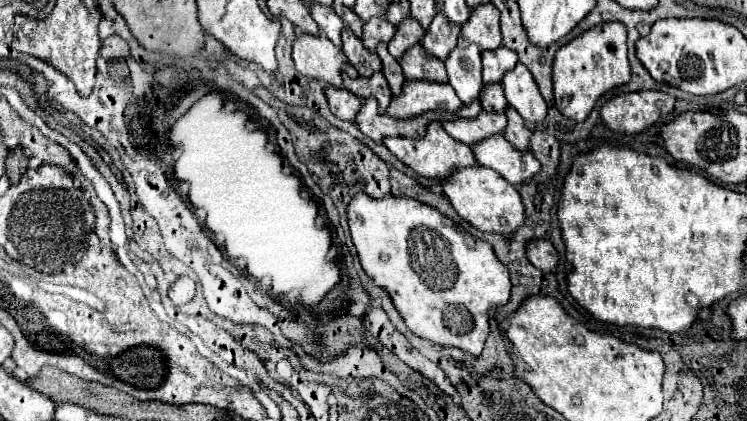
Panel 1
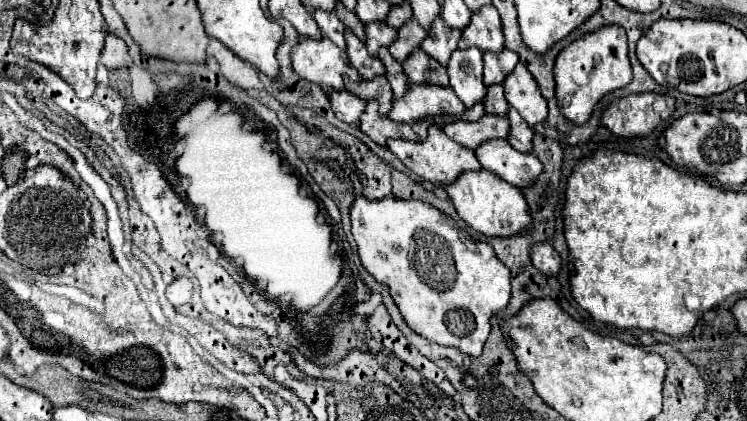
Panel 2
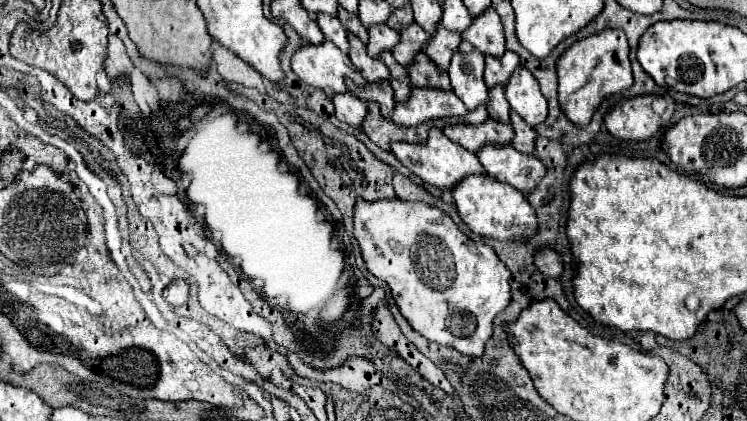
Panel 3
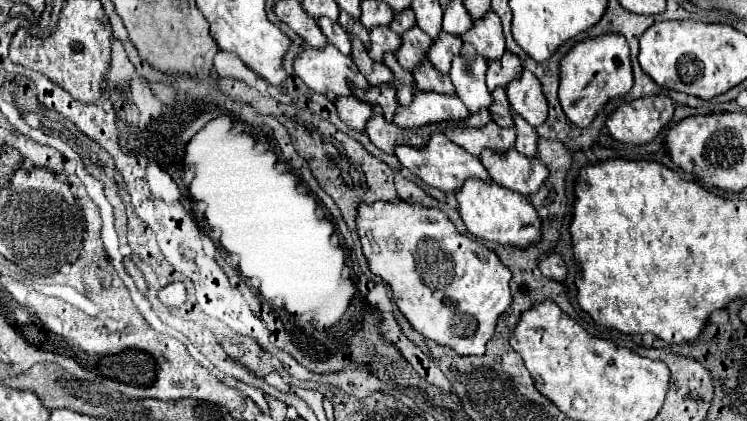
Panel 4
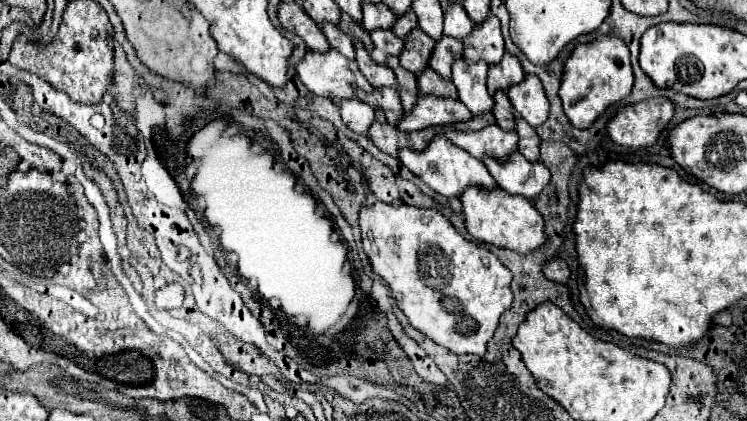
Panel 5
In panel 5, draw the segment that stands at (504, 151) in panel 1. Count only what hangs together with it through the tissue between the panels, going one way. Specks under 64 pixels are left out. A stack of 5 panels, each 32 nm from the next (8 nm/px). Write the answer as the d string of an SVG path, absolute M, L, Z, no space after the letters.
M512 152L512 156L508 156L504 162L490 156L484 156L482 162L500 188L512 194L520 194L528 200L536 198L550 180L550 172L542 162L524 160L520 152Z

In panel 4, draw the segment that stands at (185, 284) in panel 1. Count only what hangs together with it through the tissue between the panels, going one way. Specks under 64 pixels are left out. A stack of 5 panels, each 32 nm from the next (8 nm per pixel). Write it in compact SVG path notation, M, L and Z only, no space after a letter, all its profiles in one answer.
M170 282L168 286L164 286L160 290L160 300L170 306L170 308L178 308L186 302L186 286L182 282Z

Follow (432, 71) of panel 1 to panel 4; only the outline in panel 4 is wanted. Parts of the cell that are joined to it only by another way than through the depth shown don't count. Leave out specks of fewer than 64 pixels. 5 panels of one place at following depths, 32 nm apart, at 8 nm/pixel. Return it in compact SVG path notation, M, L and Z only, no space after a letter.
M424 58L420 62L420 68L412 70L412 76L414 76L414 86L422 92L444 92L444 94L454 94L454 88L452 88L452 82L448 80L448 74L442 74L438 72L428 58Z

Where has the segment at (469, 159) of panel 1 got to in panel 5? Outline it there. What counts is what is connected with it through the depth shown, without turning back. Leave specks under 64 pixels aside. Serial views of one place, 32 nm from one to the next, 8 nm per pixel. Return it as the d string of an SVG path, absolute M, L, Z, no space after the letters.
M442 134L434 136L432 142L428 144L428 148L424 148L422 152L416 152L410 148L400 148L398 158L412 174L416 174L422 182L426 182L430 188L434 188L444 198L448 198L448 196L458 198L460 192L464 192L464 188L468 184L476 184L476 186L484 186L484 188L496 188L496 182L492 180L492 176L484 168L484 164L480 160L476 160L474 156L468 156L468 152L464 152L462 148L456 148L456 144L452 144Z

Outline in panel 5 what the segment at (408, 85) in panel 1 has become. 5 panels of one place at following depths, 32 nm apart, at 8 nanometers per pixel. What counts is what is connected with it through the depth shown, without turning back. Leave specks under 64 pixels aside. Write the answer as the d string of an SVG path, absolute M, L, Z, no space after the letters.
M422 94L416 98L412 110L404 110L398 128L412 132L412 130L422 130L428 126L438 126L448 122L466 122L470 118L472 114L468 112L468 108L464 108L464 104L460 104L460 100Z

